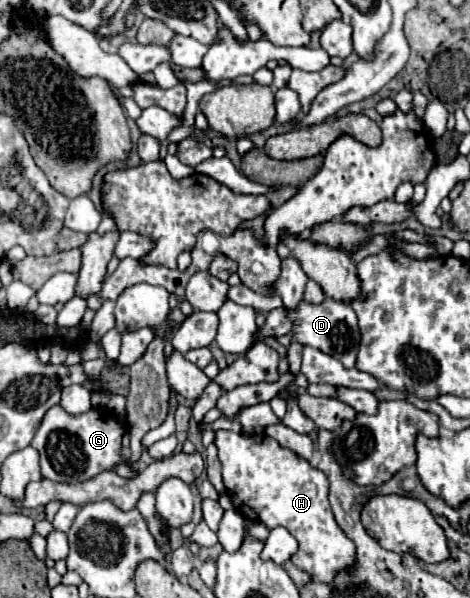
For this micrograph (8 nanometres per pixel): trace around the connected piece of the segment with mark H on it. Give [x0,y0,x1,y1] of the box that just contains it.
[214,430,354,582]

